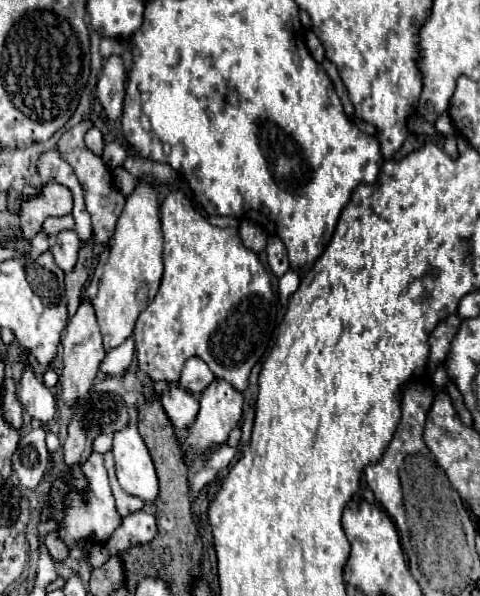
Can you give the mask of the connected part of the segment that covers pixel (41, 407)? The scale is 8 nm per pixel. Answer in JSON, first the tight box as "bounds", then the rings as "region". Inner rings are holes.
{"bounds":[19,370,57,424],"region":[[[31,370],[23,372],[19,400],[25,408],[25,412],[33,420],[37,420],[41,424],[47,424],[55,418],[55,412],[57,412],[55,398],[53,398],[51,390],[45,388],[45,384],[39,378],[35,378],[35,374]]]}

